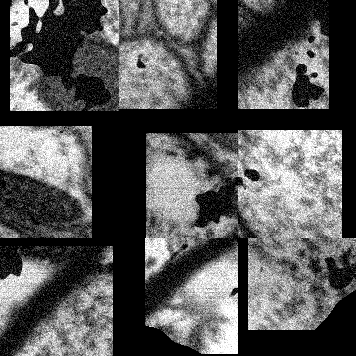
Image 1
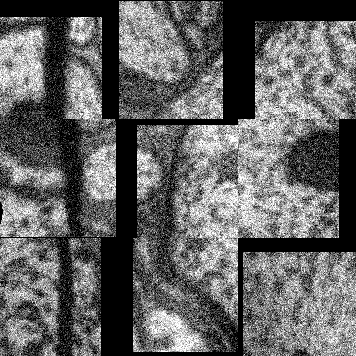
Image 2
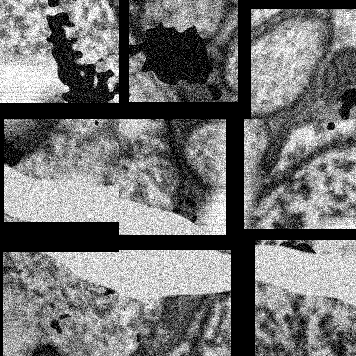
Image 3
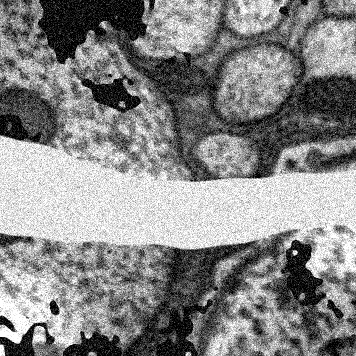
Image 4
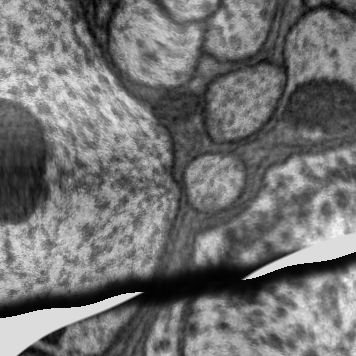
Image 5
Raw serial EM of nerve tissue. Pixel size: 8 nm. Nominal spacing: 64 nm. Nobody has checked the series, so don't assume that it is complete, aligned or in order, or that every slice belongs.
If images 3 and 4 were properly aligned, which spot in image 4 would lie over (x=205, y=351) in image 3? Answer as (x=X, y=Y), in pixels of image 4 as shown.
(x=217, y=337)

